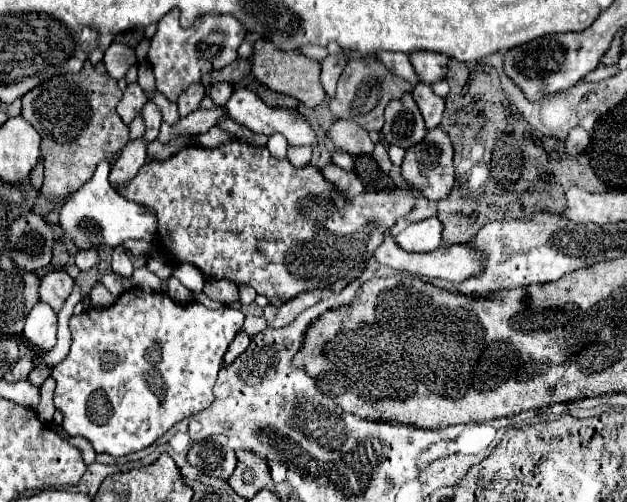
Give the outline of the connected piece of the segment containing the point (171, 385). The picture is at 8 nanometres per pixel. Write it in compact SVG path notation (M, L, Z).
M136 287L124 291L112 307L102 307L102 309L100 307L92 307L92 309L82 311L80 315L74 315L70 319L70 333L72 333L70 351L68 351L68 355L60 363L56 363L52 367L52 373L50 373L56 379L54 405L64 415L64 423L62 423L64 431L68 435L82 435L82 437L86 437L92 443L96 453L108 453L112 457L122 457L122 455L146 449L156 439L160 439L172 425L176 425L178 421L182 421L186 417L192 417L194 413L206 409L214 401L212 387L216 383L216 375L220 371L222 357L224 357L228 345L232 343L234 335L242 329L242 323L244 323L244 313L240 309L234 309L234 307L228 307L228 305L222 305L220 309L208 309L206 305L202 305L198 301L190 301L186 305L178 305L166 293L148 293L148 291L136 289Z

